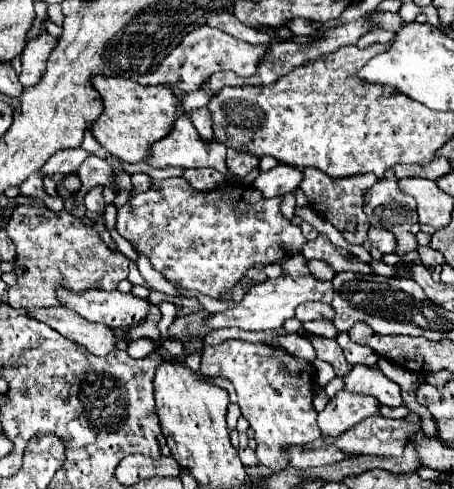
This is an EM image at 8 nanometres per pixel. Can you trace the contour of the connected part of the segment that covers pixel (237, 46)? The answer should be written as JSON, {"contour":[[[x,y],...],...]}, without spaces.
{"contour":[[[199,26],[181,40],[181,44],[159,64],[159,68],[155,72],[139,76],[137,82],[143,86],[163,84],[163,86],[169,86],[169,88],[175,88],[181,92],[193,92],[193,90],[201,90],[201,86],[215,72],[233,70],[237,76],[253,76],[257,72],[261,58],[267,54],[267,50],[269,50],[269,46],[253,46],[249,42],[237,40],[237,38],[221,32],[219,28]]]}

